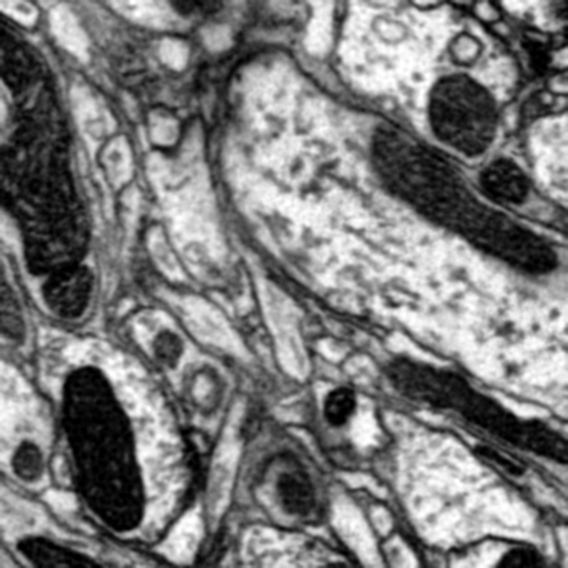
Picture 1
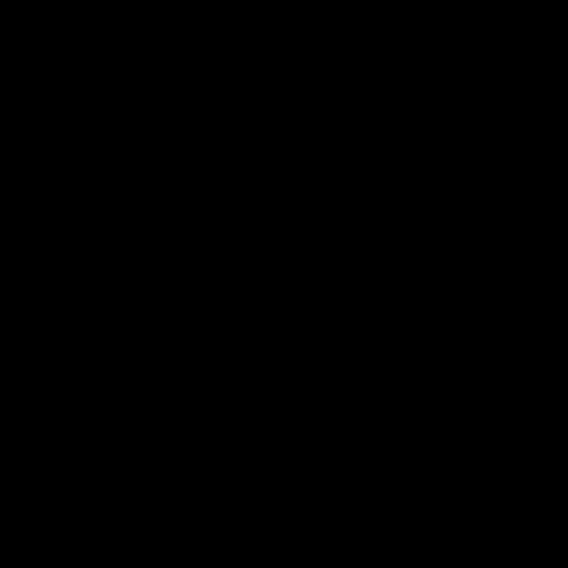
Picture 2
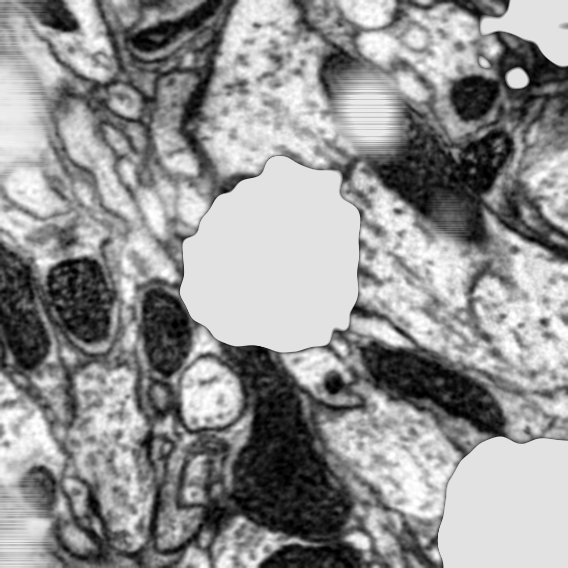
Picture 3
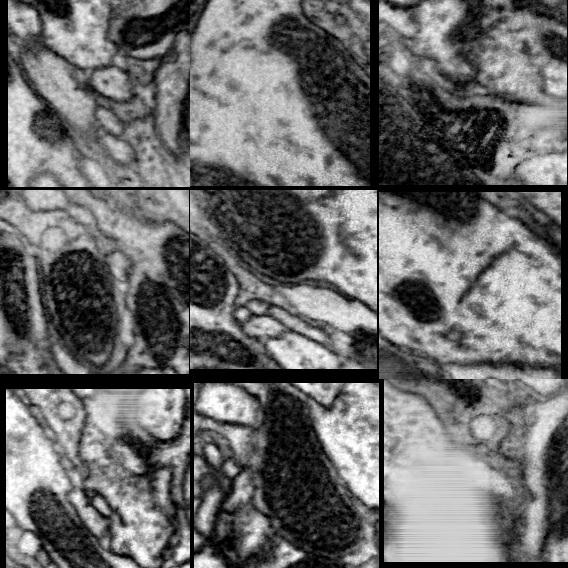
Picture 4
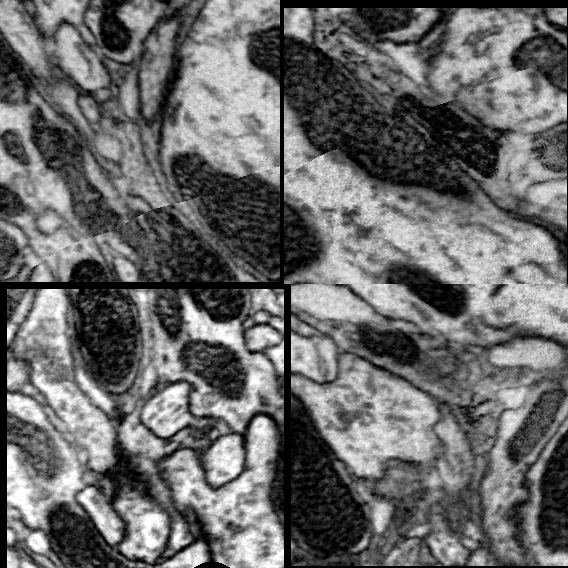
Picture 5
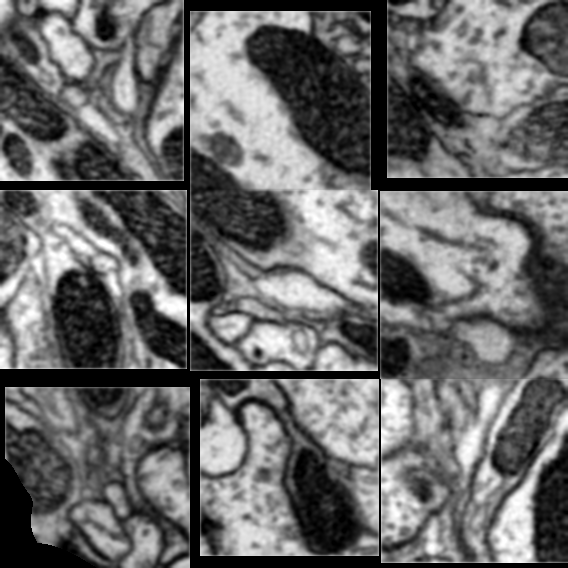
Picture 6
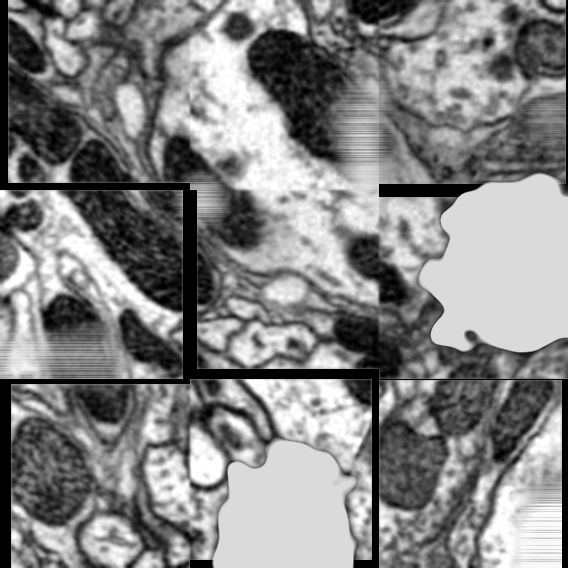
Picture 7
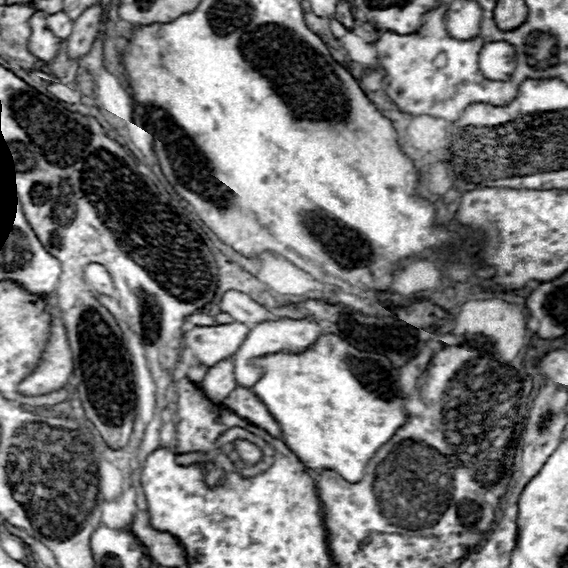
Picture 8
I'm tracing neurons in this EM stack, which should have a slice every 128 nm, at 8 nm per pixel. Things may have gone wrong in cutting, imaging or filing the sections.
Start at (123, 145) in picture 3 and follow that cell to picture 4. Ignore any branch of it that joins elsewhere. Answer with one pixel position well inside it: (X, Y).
(109, 122)

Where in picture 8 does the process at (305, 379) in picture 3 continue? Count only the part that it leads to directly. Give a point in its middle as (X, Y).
(288, 336)

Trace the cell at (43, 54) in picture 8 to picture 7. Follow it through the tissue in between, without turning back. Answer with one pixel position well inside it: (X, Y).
(70, 60)

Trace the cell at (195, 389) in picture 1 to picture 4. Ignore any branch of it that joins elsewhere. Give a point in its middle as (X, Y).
(223, 402)

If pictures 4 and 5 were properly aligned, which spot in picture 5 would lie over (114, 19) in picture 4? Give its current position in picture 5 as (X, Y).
(104, 17)

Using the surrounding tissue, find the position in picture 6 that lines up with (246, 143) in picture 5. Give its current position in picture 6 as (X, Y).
(251, 146)

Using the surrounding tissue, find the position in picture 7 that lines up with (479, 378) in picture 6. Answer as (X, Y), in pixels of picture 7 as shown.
(476, 372)

